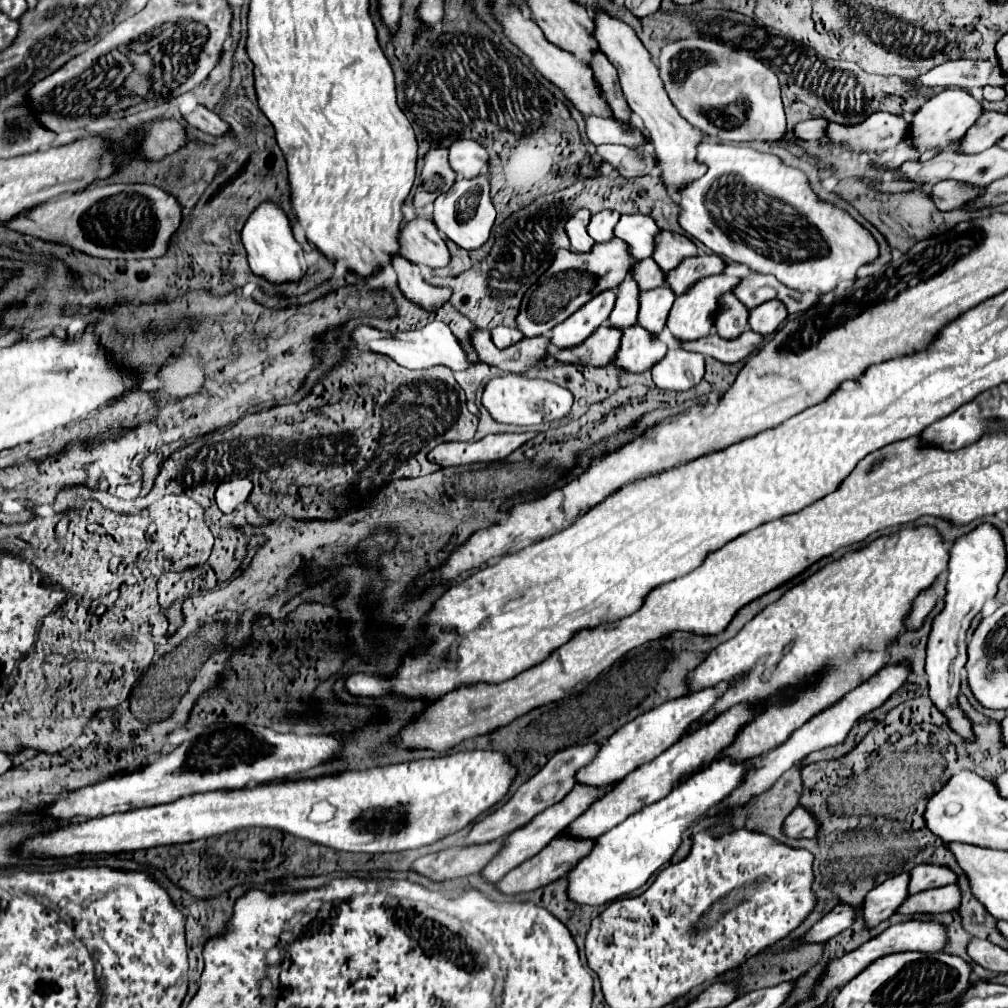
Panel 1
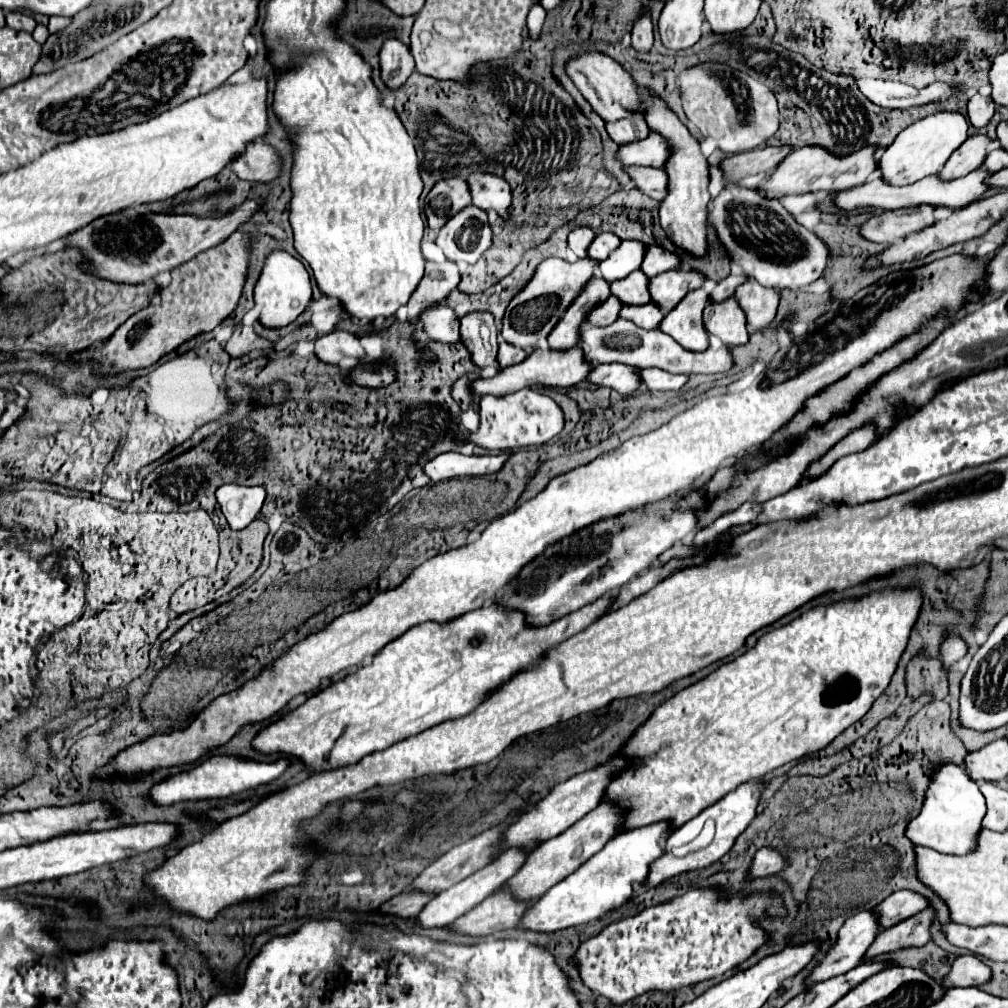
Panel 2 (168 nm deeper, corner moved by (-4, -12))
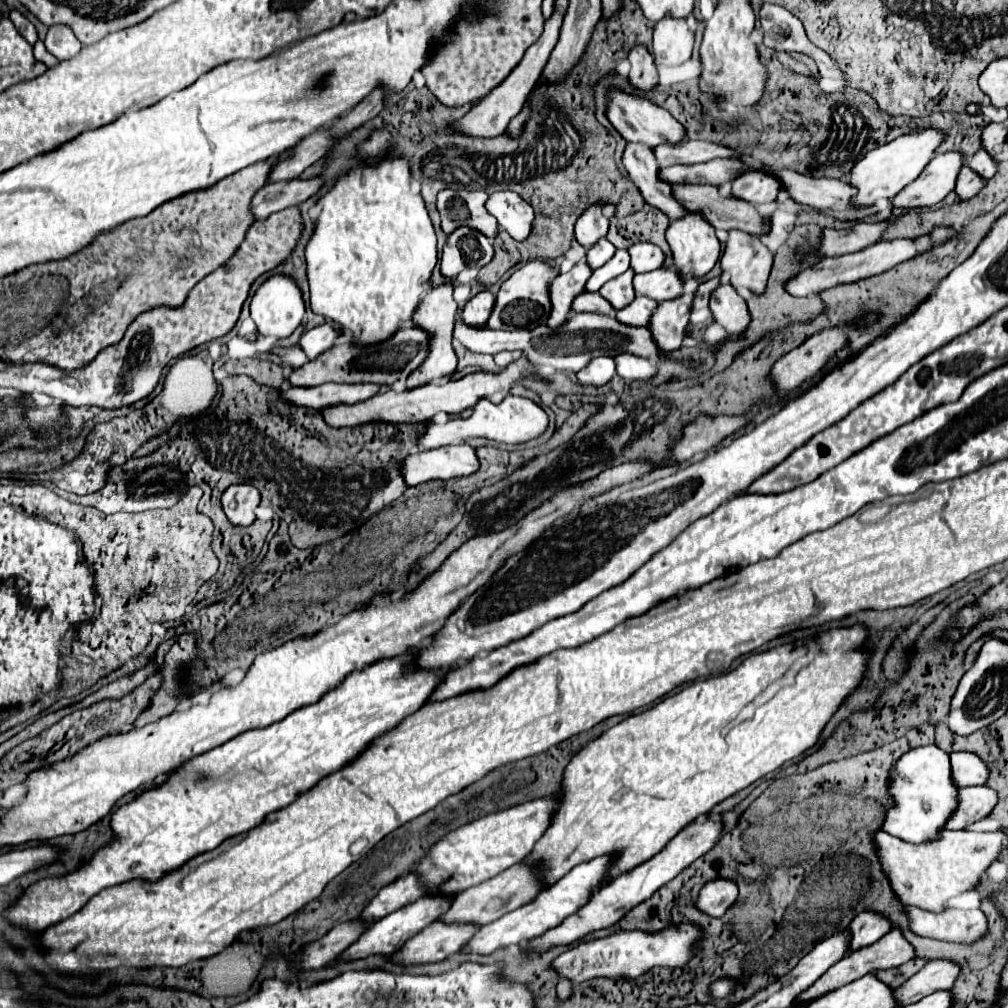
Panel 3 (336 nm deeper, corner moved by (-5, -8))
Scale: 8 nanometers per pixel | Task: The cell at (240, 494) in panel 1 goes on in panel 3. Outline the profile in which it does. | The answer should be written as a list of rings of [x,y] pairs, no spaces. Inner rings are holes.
[[[231,484],[223,492],[221,502],[231,524],[249,526],[255,520],[255,508],[261,502],[261,494],[251,484]]]

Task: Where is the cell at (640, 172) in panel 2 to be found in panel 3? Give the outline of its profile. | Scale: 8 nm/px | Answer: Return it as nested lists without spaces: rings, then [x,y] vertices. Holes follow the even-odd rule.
[[[669,184],[673,198],[683,204],[685,208],[691,210],[701,210],[703,216],[711,222],[711,226],[715,228],[723,228],[723,230],[743,230],[743,232],[755,232],[755,234],[767,234],[769,232],[769,224],[763,224],[761,214],[745,200],[735,198],[735,196],[723,196],[719,192],[717,186],[707,186],[707,184]]]

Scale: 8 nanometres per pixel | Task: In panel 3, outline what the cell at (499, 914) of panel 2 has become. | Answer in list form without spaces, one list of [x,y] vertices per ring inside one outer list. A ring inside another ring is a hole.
[[[435,922],[423,928],[415,938],[411,938],[393,960],[403,964],[421,964],[421,962],[439,962],[453,952],[459,952],[469,944],[473,934],[479,930],[479,924],[471,922]]]

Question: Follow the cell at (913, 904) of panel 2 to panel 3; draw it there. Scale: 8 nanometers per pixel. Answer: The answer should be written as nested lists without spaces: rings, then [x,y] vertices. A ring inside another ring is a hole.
[[[863,910],[861,914],[857,914],[853,918],[851,926],[851,950],[869,946],[873,942],[877,942],[879,938],[883,938],[889,930],[891,930],[891,918],[881,914],[881,912],[873,912],[873,910]]]

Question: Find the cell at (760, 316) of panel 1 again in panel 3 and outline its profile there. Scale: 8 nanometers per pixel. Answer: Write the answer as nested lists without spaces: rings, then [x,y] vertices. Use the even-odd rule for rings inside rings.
[[[729,230],[729,240],[721,256],[721,270],[735,290],[763,294],[773,256],[767,246],[741,230]]]

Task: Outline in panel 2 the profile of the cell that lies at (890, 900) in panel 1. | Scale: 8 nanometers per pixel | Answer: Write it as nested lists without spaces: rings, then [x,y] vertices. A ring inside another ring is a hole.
[[[864,910],[848,918],[826,956],[810,970],[804,980],[804,988],[856,968],[878,932],[878,918],[872,910]]]

